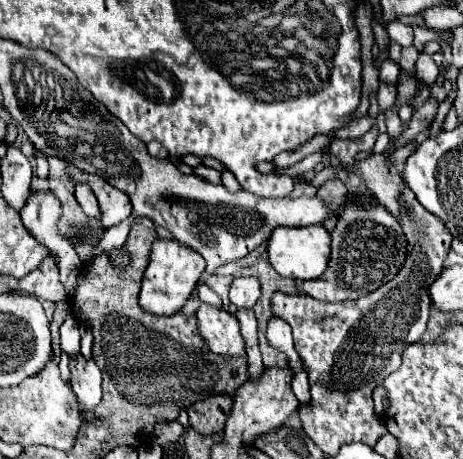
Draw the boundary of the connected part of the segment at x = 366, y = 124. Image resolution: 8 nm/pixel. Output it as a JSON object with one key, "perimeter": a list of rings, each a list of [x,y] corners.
{"perimeter":[[[365,115],[365,117],[357,119],[357,121],[353,121],[349,127],[335,131],[331,141],[335,141],[335,139],[355,139],[355,137],[359,137],[359,135],[367,133],[369,129],[371,129],[371,117],[369,117],[369,115]]]}

